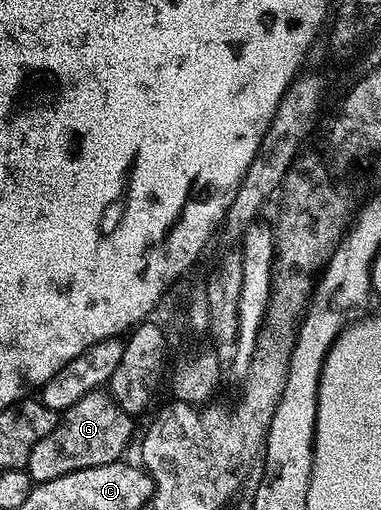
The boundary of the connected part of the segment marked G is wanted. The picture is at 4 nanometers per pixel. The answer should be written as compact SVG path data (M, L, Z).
M97 391L82 395L74 407L60 414L60 421L30 451L26 466L33 482L49 481L58 475L66 475L75 469L98 467L111 461L121 460L125 456L124 448L132 437L133 418L116 401L111 392Z

